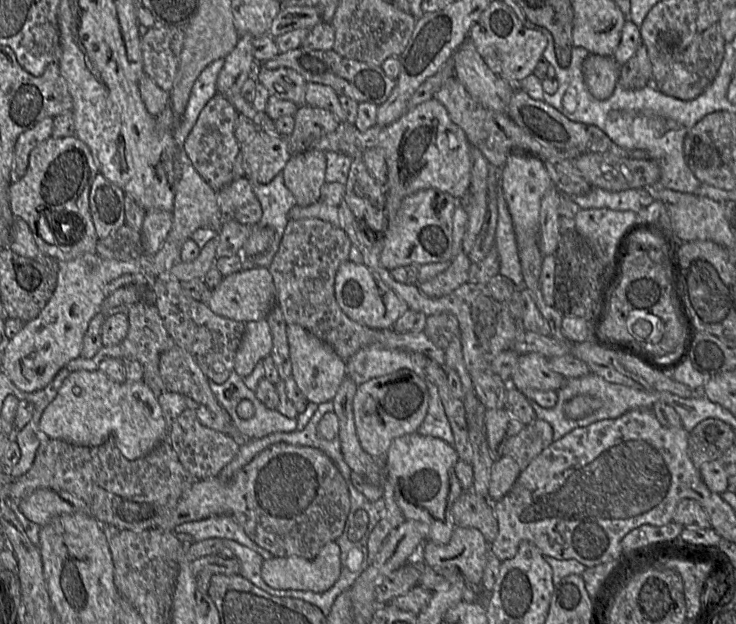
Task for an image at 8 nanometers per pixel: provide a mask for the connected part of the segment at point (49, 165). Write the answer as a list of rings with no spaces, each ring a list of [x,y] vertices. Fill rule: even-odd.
[[[77,136],[49,137],[37,145],[29,155],[25,175],[15,179],[9,187],[9,204],[14,217],[22,218],[29,226],[41,252],[58,262],[73,260],[87,253],[96,253],[99,240],[92,220],[89,196],[98,167],[89,147]],[[48,211],[49,222],[72,244],[57,247],[45,242],[38,234],[38,222],[42,213]]]

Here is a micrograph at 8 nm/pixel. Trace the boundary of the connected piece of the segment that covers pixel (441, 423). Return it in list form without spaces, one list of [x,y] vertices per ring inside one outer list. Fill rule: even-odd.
[[[426,382],[426,384],[429,393],[428,409],[426,416],[422,424],[416,430],[416,433],[440,438],[453,446],[454,436],[445,414],[442,401],[439,397],[438,389],[430,382]]]

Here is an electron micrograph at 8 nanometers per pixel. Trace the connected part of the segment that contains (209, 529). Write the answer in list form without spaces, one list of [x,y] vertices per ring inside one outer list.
[[[214,515],[198,521],[185,522],[176,526],[174,532],[191,535],[193,542],[209,538],[231,539],[254,550],[264,560],[274,557],[268,550],[256,544],[231,515]]]

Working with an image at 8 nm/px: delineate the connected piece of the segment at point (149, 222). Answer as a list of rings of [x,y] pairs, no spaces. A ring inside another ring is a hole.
[[[148,210],[145,212],[140,232],[144,254],[156,254],[172,228],[173,213],[164,210]]]

